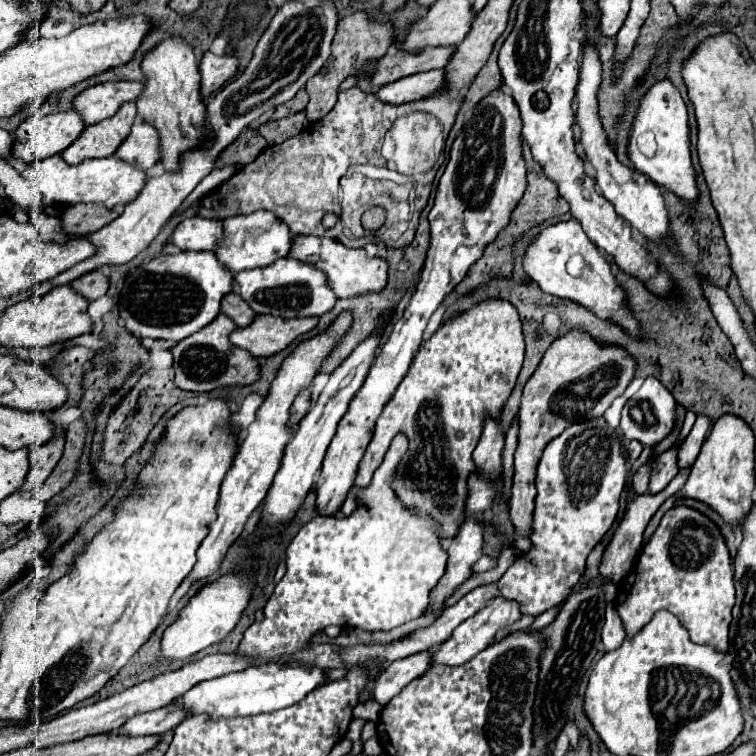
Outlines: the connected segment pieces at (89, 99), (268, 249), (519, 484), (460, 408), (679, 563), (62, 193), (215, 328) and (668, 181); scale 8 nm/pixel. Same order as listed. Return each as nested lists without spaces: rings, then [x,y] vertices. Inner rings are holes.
[[[118,81],[118,83],[102,83],[86,89],[74,99],[74,111],[78,111],[86,125],[100,123],[112,117],[124,103],[136,101],[144,91],[142,83],[134,81]]]
[[[256,211],[250,215],[236,215],[224,219],[224,241],[216,251],[218,261],[226,265],[232,273],[256,267],[268,267],[276,259],[286,257],[292,247],[292,233],[284,221],[280,221],[270,211]]]
[[[568,331],[560,335],[544,353],[538,369],[530,377],[522,393],[520,433],[514,453],[514,477],[510,495],[510,519],[518,537],[530,535],[534,497],[536,497],[536,467],[540,455],[554,437],[578,421],[600,417],[612,401],[624,393],[634,375],[634,361],[626,357],[626,349],[606,349],[584,331]]]
[[[490,299],[468,313],[444,323],[420,349],[414,363],[410,365],[406,377],[398,385],[394,397],[386,403],[382,415],[376,419],[374,435],[364,451],[364,457],[358,465],[358,475],[354,487],[364,489],[372,481],[372,473],[380,467],[384,453],[390,447],[394,435],[404,433],[408,437],[408,451],[402,459],[400,471],[396,479],[404,483],[394,483],[394,493],[406,509],[412,509],[416,515],[432,515],[434,521],[440,523],[438,537],[440,539],[454,539],[460,525],[466,517],[466,497],[468,497],[468,477],[476,471],[472,451],[482,435],[482,425],[488,419],[500,419],[502,409],[516,385],[516,377],[522,369],[524,361],[524,337],[522,337],[522,323],[518,313],[508,301]]]
[[[684,505],[672,507],[662,517],[657,530],[642,549],[635,571],[631,571],[625,579],[627,583],[623,585],[624,590],[618,590],[615,607],[624,621],[626,635],[634,637],[646,623],[650,623],[656,611],[666,609],[680,619],[680,623],[688,629],[690,639],[694,643],[710,643],[718,647],[718,651],[726,653],[728,625],[732,621],[732,607],[734,607],[732,575],[734,575],[734,569],[730,563],[730,553],[718,527],[708,517],[704,517],[702,513],[690,507],[684,507]]]
[[[60,155],[40,159],[36,163],[30,163],[26,171],[22,173],[24,181],[38,189],[44,197],[46,205],[54,203],[102,203],[106,207],[116,207],[116,205],[128,205],[140,195],[140,189],[146,185],[146,171],[136,169],[134,165],[120,161],[118,157],[108,157],[108,159],[90,159],[80,165],[68,165]]]
[[[220,313],[214,323],[210,323],[206,329],[200,329],[198,333],[186,337],[172,349],[176,385],[180,389],[194,391],[194,393],[210,393],[210,391],[222,389],[222,387],[252,385],[260,379],[260,365],[258,365],[256,357],[252,357],[244,349],[230,343],[228,337],[234,329],[236,329],[234,321],[230,317],[226,317],[224,313]],[[216,359],[218,359],[218,367],[216,367]]]
[[[670,81],[656,83],[646,97],[640,103],[638,117],[630,131],[630,145],[628,145],[628,157],[632,159],[634,167],[648,175],[654,183],[664,187],[668,193],[674,193],[680,197],[684,205],[694,205],[698,199],[698,183],[696,183],[696,171],[692,167],[692,155],[690,155],[690,127],[688,127],[688,111],[686,103],[680,97],[680,91]],[[652,133],[656,151],[654,155],[646,157],[642,153],[644,149],[644,135]]]

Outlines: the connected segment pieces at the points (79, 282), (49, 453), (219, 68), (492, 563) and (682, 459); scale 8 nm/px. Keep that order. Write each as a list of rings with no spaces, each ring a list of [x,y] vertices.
[[[92,271],[92,273],[86,273],[86,275],[82,275],[80,279],[76,279],[76,281],[72,283],[72,287],[74,287],[82,297],[86,297],[88,301],[94,301],[94,299],[106,295],[106,291],[108,291],[108,287],[110,287],[110,279],[108,279],[106,275],[102,275],[102,273],[98,273],[98,271]]]
[[[56,425],[56,435],[50,443],[30,449],[30,471],[26,477],[24,491],[32,491],[44,485],[44,481],[50,477],[56,463],[60,461],[62,451],[64,451],[64,429]]]
[[[204,53],[202,61],[200,61],[200,75],[202,75],[202,95],[210,95],[216,93],[218,89],[222,89],[238,71],[238,57],[234,55],[222,55],[216,57],[214,53]]]
[[[483,555],[472,567],[474,573],[488,571],[494,568],[497,564],[497,558]]]
[[[698,417],[690,435],[686,437],[686,441],[680,445],[678,449],[678,467],[680,469],[690,469],[700,453],[700,447],[706,439],[706,433],[710,429],[710,423],[704,419],[704,417]]]

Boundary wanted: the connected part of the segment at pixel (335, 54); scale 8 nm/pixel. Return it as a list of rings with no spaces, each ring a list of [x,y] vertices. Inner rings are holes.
[[[358,11],[358,13],[342,19],[338,23],[338,31],[336,31],[336,37],[332,41],[332,53],[330,53],[326,65],[306,83],[306,91],[310,95],[310,103],[306,107],[306,119],[310,123],[314,123],[314,121],[320,121],[326,113],[330,113],[330,109],[336,103],[340,83],[350,75],[358,77],[358,87],[362,91],[372,89],[370,87],[370,77],[368,77],[368,71],[366,71],[366,63],[368,61],[378,61],[380,57],[384,57],[390,43],[392,43],[392,25],[390,23],[370,21],[364,11]]]

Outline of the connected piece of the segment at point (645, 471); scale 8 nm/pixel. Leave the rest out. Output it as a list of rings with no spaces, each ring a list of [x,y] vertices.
[[[648,461],[646,465],[642,465],[642,467],[634,473],[634,477],[632,477],[632,493],[634,493],[634,495],[642,495],[642,493],[648,491],[648,481],[650,481],[650,463],[652,463],[652,461]]]

